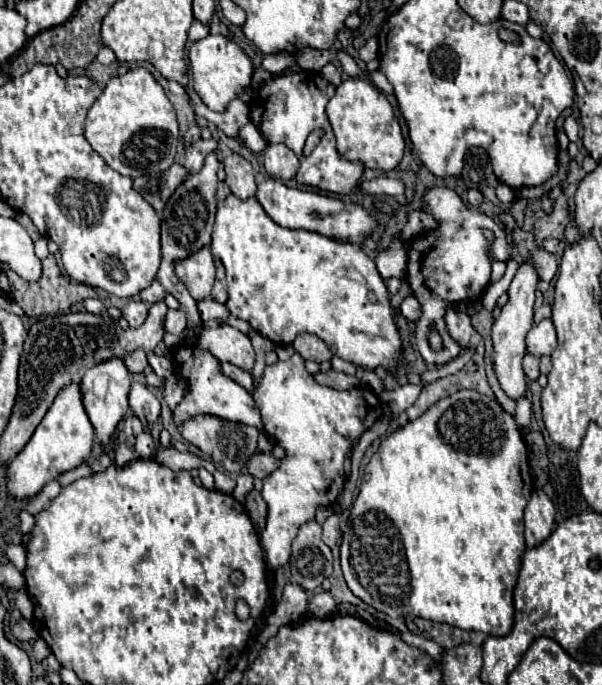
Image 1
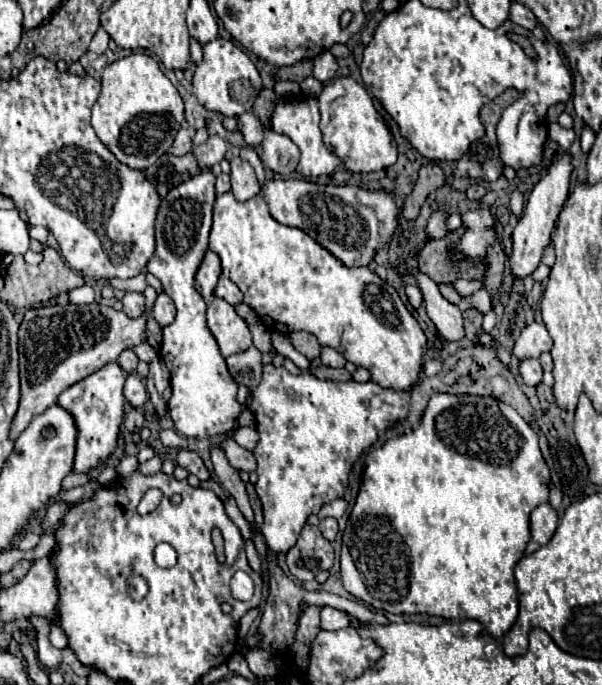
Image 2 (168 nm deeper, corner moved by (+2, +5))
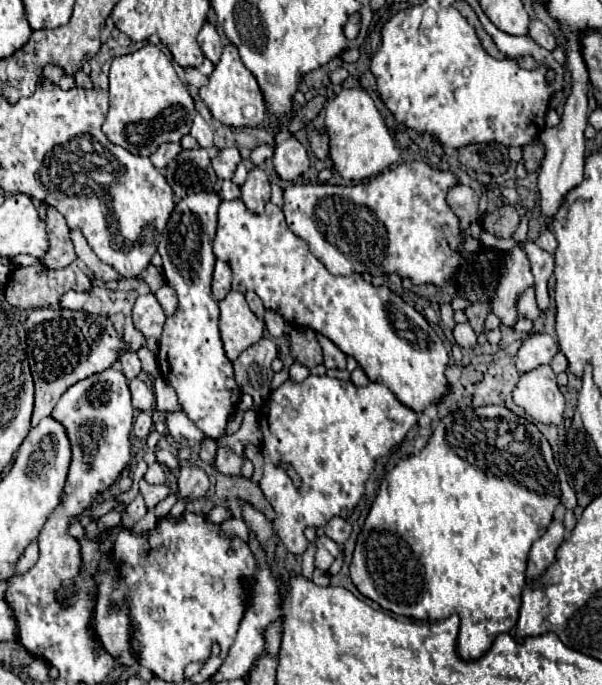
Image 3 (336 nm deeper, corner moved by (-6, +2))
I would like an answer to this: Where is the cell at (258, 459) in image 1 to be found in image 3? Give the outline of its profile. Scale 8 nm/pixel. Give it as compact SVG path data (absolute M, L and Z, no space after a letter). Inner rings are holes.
M218 449L216 451L216 469L228 477L232 475L240 475L240 467L242 467L242 457L238 457L236 453L228 451L228 449Z

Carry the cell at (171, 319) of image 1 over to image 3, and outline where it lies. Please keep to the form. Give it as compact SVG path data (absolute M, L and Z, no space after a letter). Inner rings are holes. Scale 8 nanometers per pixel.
M166 283L160 287L160 291L156 291L156 299L160 301L160 305L162 305L166 315L172 315L176 311L176 305L178 305L176 291L172 287L168 287Z

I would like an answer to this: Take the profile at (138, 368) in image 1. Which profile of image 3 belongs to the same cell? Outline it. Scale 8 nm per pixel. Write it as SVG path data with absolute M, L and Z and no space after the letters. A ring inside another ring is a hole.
M134 351L122 353L120 361L122 361L122 373L126 375L126 379L134 379L142 371L140 369L140 359L138 359L138 355Z

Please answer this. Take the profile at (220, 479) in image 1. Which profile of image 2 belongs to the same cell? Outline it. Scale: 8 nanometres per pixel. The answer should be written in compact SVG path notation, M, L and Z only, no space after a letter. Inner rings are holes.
M180 448L178 450L178 458L176 458L178 466L184 466L190 470L190 474L196 474L200 480L208 480L210 478L210 472L208 468L204 466L202 458L194 452L194 450L188 450L188 448Z

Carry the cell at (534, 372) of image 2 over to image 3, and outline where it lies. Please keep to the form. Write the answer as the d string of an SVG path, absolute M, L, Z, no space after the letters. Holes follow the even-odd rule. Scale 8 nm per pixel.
M542 365L536 371L522 375L512 391L512 399L534 423L562 423L566 399L556 385L556 373L550 365Z

